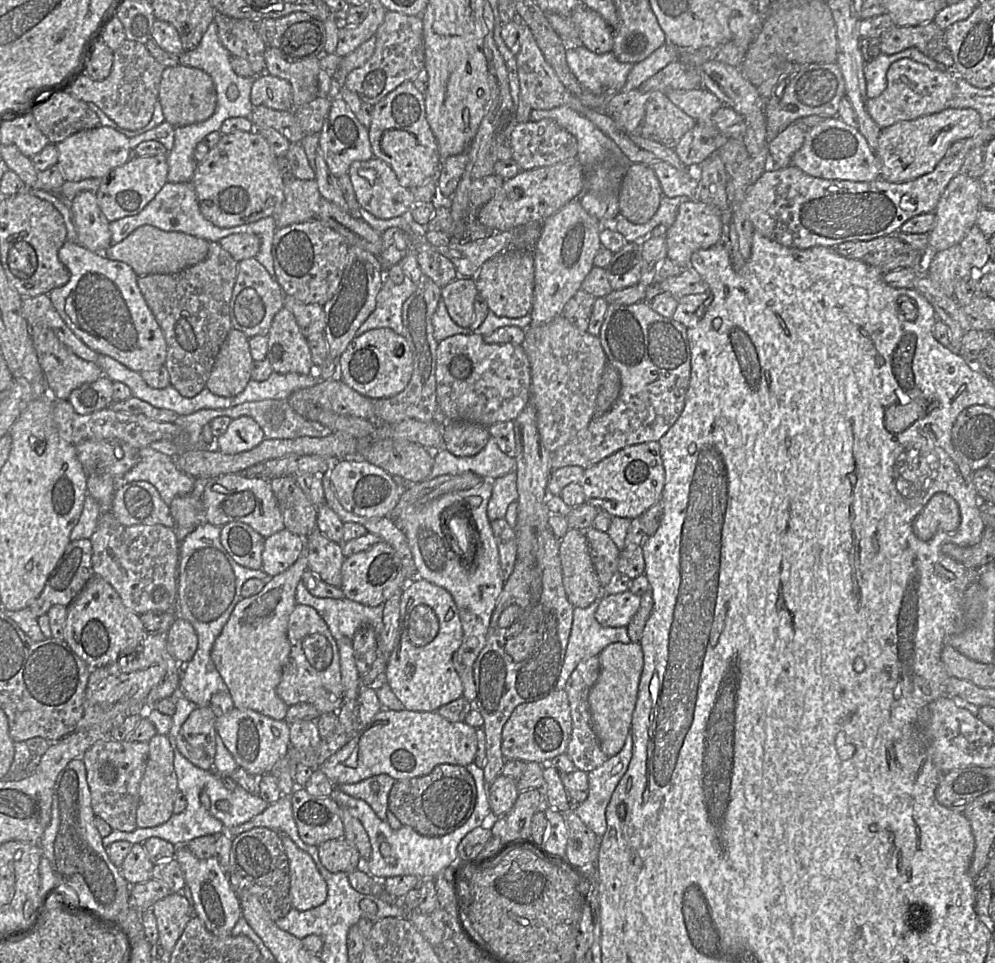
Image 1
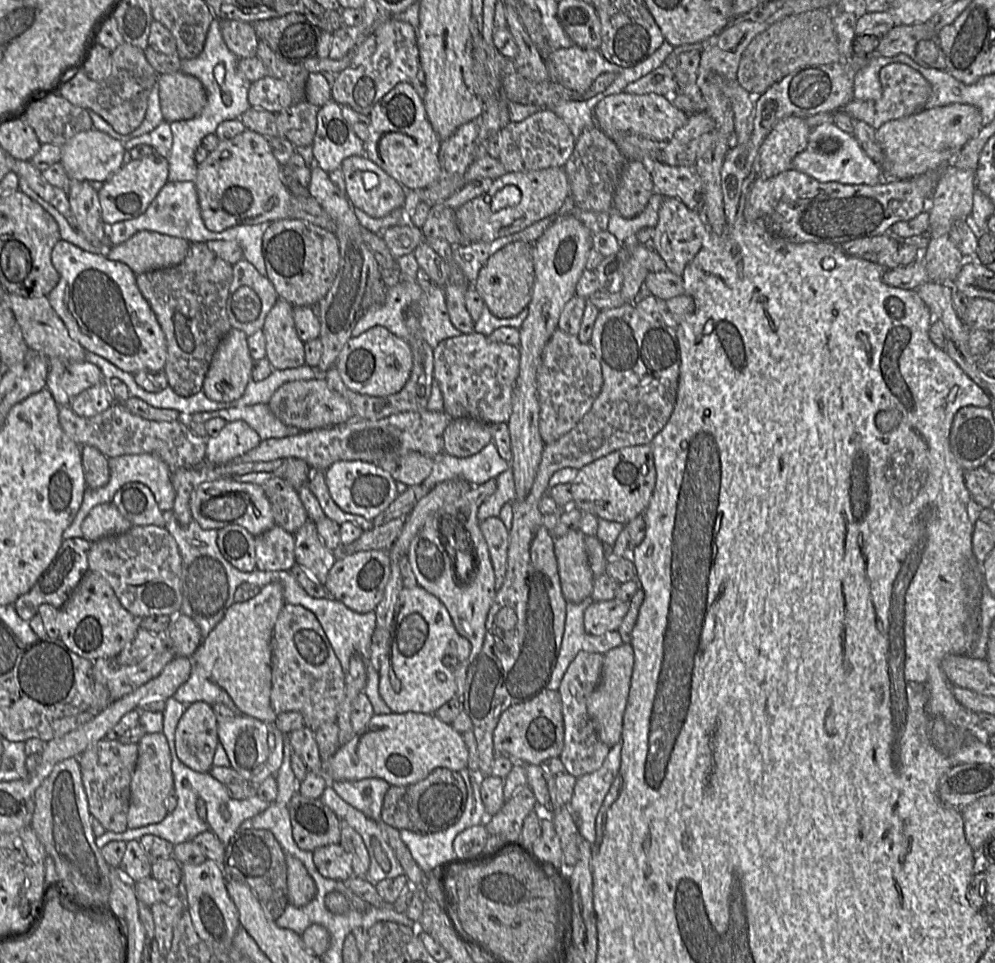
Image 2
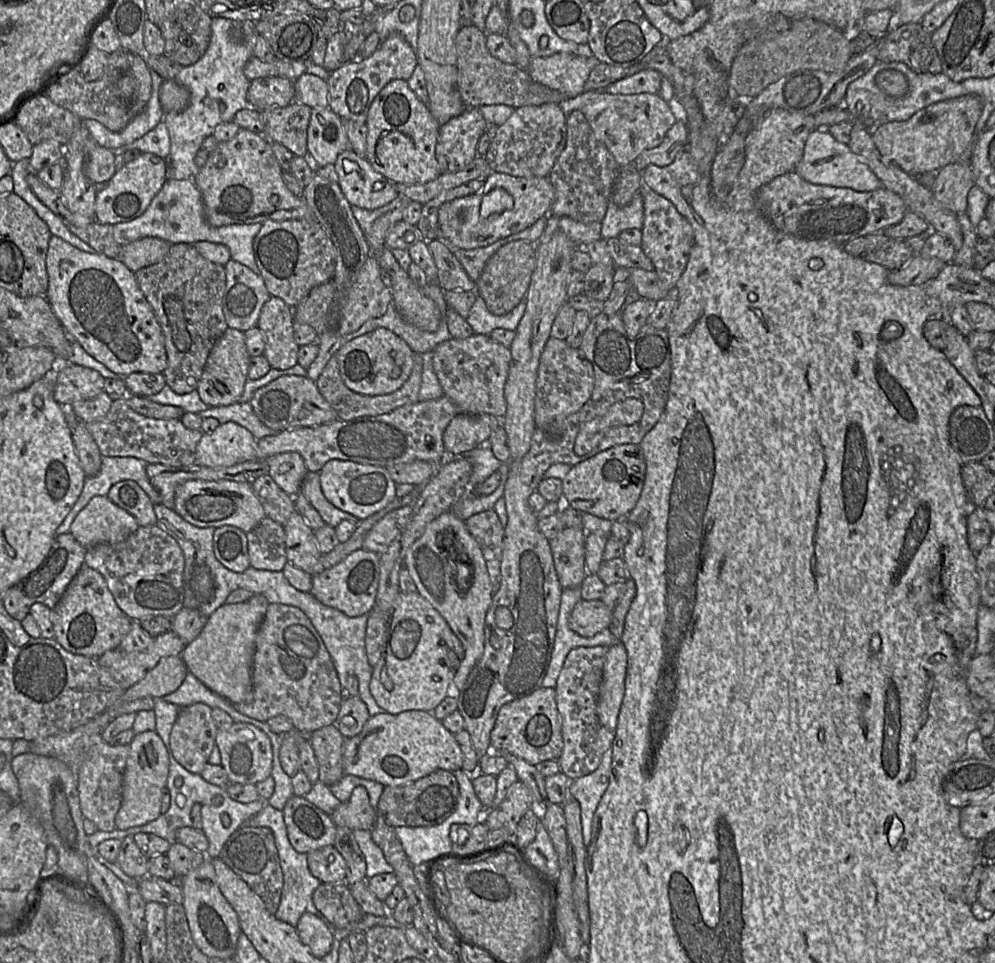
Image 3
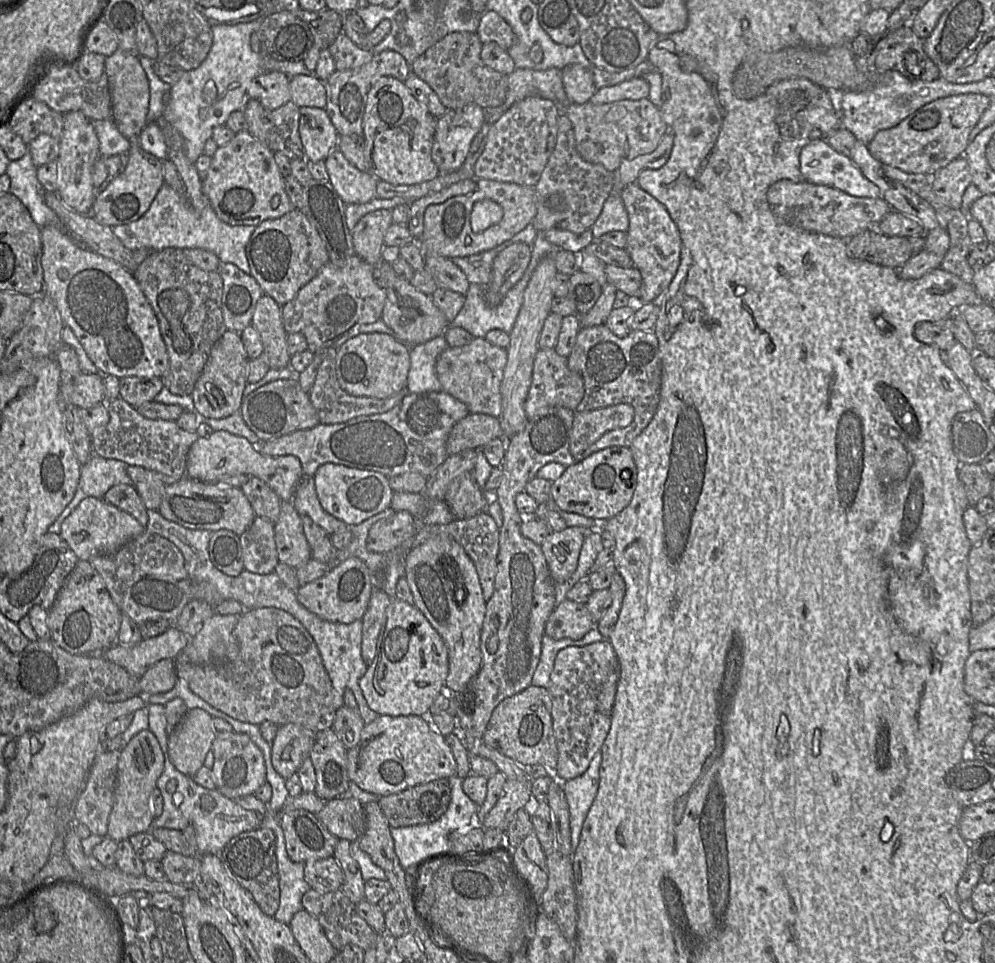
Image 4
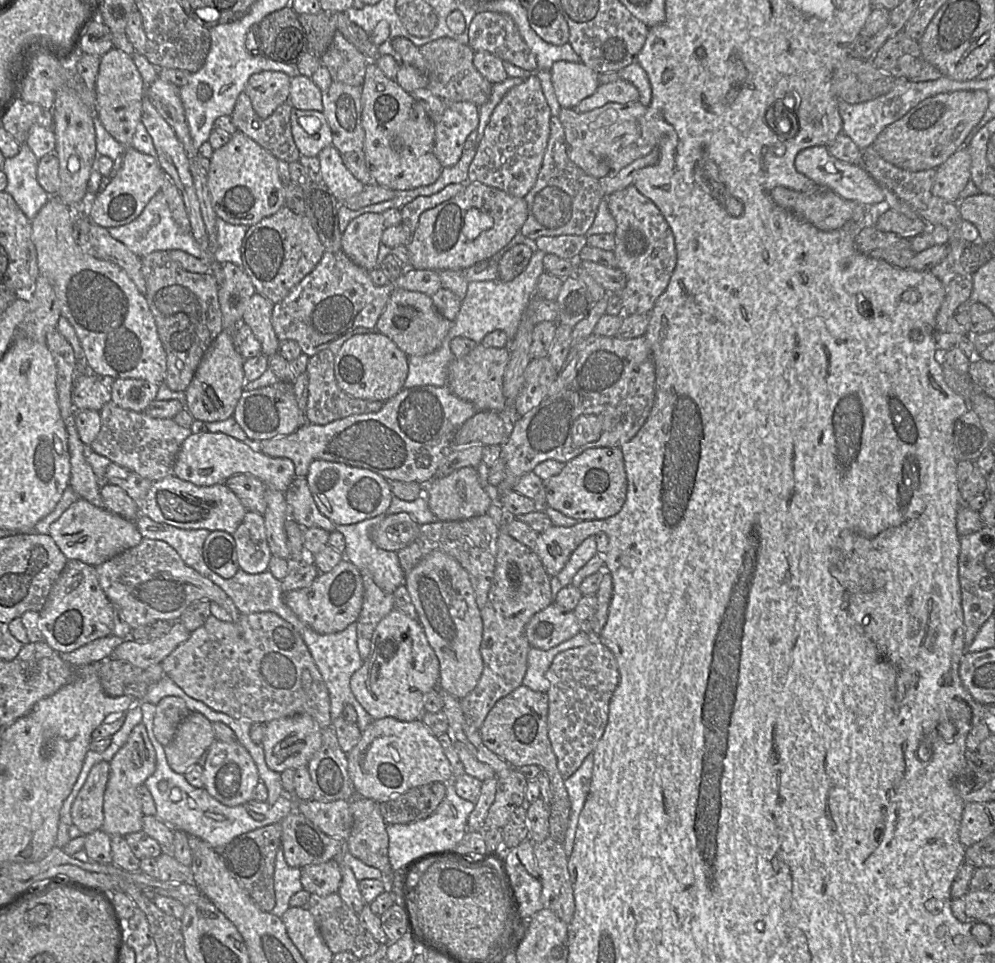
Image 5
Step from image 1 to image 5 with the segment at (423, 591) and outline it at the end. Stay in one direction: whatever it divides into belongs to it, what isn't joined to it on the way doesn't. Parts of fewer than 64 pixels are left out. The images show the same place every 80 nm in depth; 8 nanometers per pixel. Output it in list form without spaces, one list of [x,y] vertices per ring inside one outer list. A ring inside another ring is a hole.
[[[394,608],[377,624],[369,656],[351,676],[350,689],[373,719],[392,717],[410,722],[425,712],[424,696],[437,690],[439,678],[439,661],[422,626]]]

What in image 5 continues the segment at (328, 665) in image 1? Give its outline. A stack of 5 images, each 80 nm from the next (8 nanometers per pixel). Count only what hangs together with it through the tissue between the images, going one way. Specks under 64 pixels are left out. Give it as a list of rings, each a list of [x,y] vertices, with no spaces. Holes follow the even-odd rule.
[[[273,612],[241,614],[236,622],[223,622],[213,616],[209,616],[202,626],[191,633],[187,641],[180,644],[160,664],[163,668],[164,674],[173,680],[188,696],[199,700],[213,710],[225,713],[234,719],[250,721],[252,723],[268,723],[272,720],[290,717],[297,714],[308,714],[316,720],[322,730],[332,726],[328,689],[307,645],[299,632],[296,631],[289,622]],[[305,670],[308,670],[312,677],[310,685],[305,685],[303,682],[302,674]]]

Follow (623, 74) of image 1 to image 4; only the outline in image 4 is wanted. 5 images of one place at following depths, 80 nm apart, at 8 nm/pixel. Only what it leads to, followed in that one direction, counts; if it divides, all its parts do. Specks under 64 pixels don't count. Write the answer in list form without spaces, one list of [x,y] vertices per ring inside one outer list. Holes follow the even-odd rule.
[[[515,68],[514,71],[508,75],[508,91],[504,103],[497,107],[488,108],[488,114],[485,115],[485,122],[481,128],[483,140],[484,137],[487,136],[492,124],[494,124],[514,103],[531,96],[539,96],[550,99],[551,101],[562,102],[563,104],[569,103],[563,86],[562,70],[551,68],[539,71],[530,68]]]

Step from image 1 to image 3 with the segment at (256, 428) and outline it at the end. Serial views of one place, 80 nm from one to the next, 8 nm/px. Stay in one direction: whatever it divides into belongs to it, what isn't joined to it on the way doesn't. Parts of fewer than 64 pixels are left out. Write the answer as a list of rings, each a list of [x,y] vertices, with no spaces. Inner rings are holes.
[[[235,422],[220,424],[218,428],[208,434],[203,434],[197,445],[195,465],[211,468],[224,468],[239,463],[258,459],[258,440],[252,433]]]

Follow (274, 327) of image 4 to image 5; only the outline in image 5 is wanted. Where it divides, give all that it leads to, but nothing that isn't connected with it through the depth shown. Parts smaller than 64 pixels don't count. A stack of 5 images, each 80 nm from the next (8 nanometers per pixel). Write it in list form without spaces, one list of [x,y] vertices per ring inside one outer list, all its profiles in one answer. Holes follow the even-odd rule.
[[[255,293],[249,299],[242,318],[260,341],[261,353],[266,357],[278,353],[281,343],[272,325],[274,304],[266,297]]]

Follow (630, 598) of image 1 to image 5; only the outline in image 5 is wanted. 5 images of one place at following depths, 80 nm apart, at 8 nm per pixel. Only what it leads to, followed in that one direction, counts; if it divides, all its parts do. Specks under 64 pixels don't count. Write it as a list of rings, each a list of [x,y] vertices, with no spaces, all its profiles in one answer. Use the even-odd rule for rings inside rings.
[[[554,603],[533,615],[525,628],[530,646],[540,650],[555,647],[579,632],[574,612]]]

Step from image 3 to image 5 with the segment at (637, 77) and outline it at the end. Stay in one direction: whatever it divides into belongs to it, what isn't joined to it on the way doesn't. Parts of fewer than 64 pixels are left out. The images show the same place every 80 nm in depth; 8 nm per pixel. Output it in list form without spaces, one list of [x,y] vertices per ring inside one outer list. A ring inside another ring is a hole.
[[[622,79],[614,82],[600,84],[591,96],[583,99],[573,109],[576,112],[584,113],[593,109],[602,107],[607,103],[625,104],[628,102],[636,102],[639,99],[637,88]]]

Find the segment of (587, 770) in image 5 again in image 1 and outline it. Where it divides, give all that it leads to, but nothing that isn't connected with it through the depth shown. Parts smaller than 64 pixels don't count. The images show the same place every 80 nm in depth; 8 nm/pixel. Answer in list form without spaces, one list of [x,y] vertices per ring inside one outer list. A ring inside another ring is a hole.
[[[630,732],[622,749],[600,767],[588,772],[587,798],[572,806],[572,811],[598,837],[607,829],[606,807],[612,793],[624,775],[632,757],[633,740]]]

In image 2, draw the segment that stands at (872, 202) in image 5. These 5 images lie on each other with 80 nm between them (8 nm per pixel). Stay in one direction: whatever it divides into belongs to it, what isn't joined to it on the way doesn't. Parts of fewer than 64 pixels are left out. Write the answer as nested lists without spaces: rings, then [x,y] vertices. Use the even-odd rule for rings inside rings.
[[[833,122],[811,130],[807,147],[793,159],[792,168],[819,182],[876,185],[883,181],[880,165],[863,151],[854,135],[842,131]]]

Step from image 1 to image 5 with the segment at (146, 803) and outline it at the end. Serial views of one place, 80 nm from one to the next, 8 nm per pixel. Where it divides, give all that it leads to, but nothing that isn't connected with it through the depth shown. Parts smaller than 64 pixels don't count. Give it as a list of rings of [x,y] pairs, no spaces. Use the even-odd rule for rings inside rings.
[[[137,724],[130,733],[126,743],[110,761],[109,780],[103,800],[104,822],[102,830],[110,836],[142,831],[144,813],[138,788],[156,769],[156,752],[147,734],[145,725]]]

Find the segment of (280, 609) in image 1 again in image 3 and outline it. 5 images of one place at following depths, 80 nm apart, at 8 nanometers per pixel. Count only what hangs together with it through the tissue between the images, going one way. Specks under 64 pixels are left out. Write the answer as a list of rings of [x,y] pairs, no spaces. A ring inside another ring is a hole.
[[[254,595],[243,603],[224,604],[209,616],[198,637],[180,654],[189,672],[231,703],[249,703],[253,699],[255,640],[269,605],[262,595]]]

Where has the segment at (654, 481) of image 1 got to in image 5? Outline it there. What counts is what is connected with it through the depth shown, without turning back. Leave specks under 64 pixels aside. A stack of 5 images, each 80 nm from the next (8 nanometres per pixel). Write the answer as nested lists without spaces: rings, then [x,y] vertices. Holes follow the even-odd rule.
[[[592,448],[565,463],[561,472],[543,481],[550,508],[578,521],[601,520],[617,514],[627,494],[627,476],[621,448]]]

